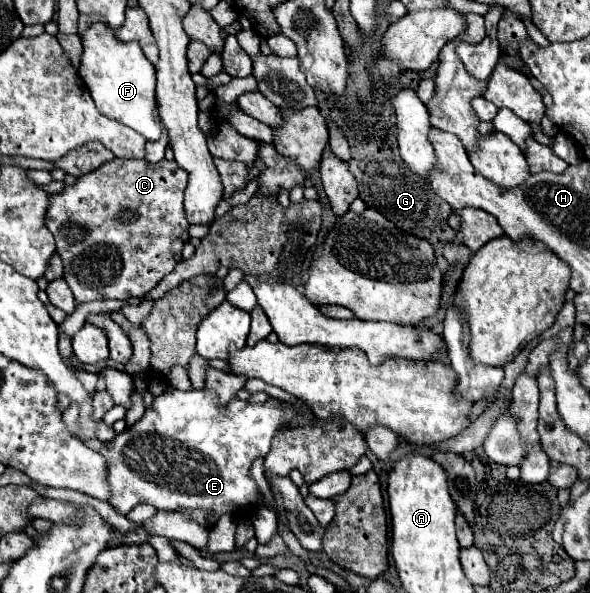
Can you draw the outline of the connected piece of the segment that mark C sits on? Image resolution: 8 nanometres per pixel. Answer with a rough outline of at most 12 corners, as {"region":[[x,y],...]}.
{"region":[[177,162],[53,194],[75,302],[141,298],[189,242]]}

